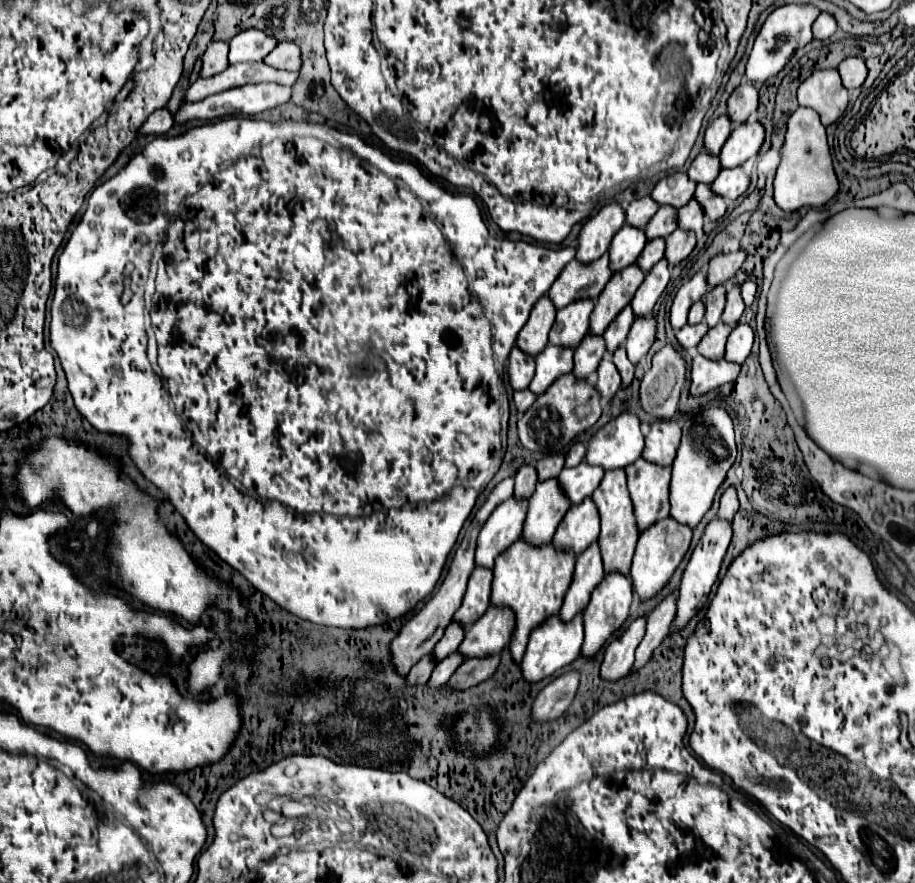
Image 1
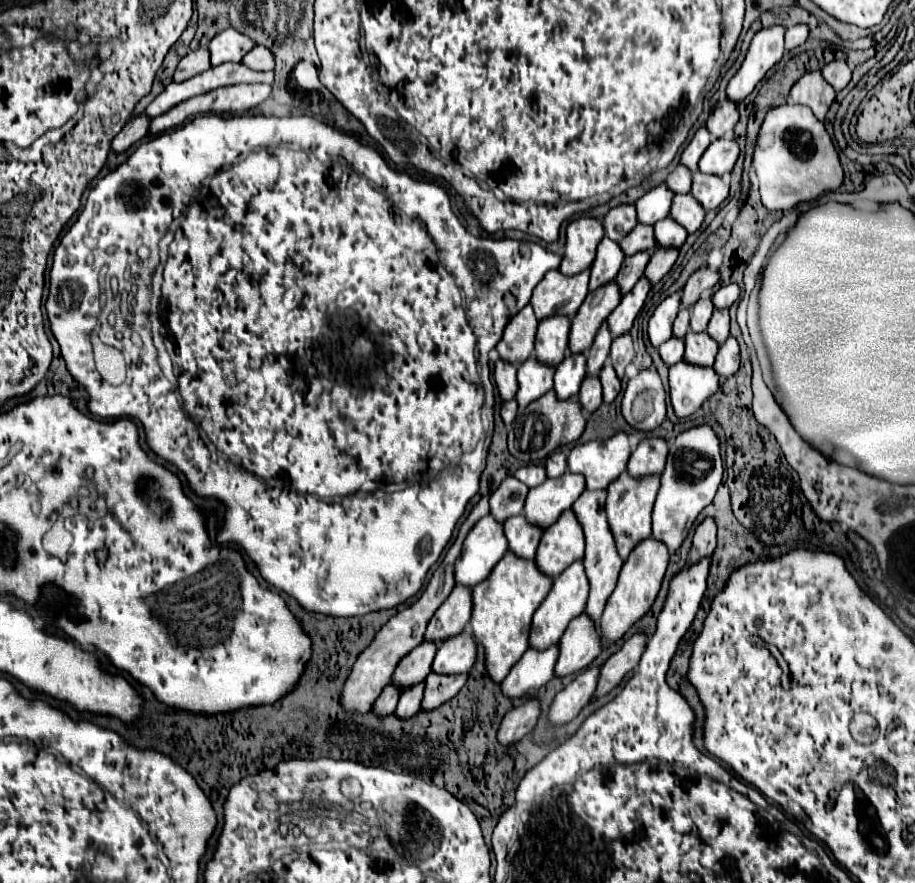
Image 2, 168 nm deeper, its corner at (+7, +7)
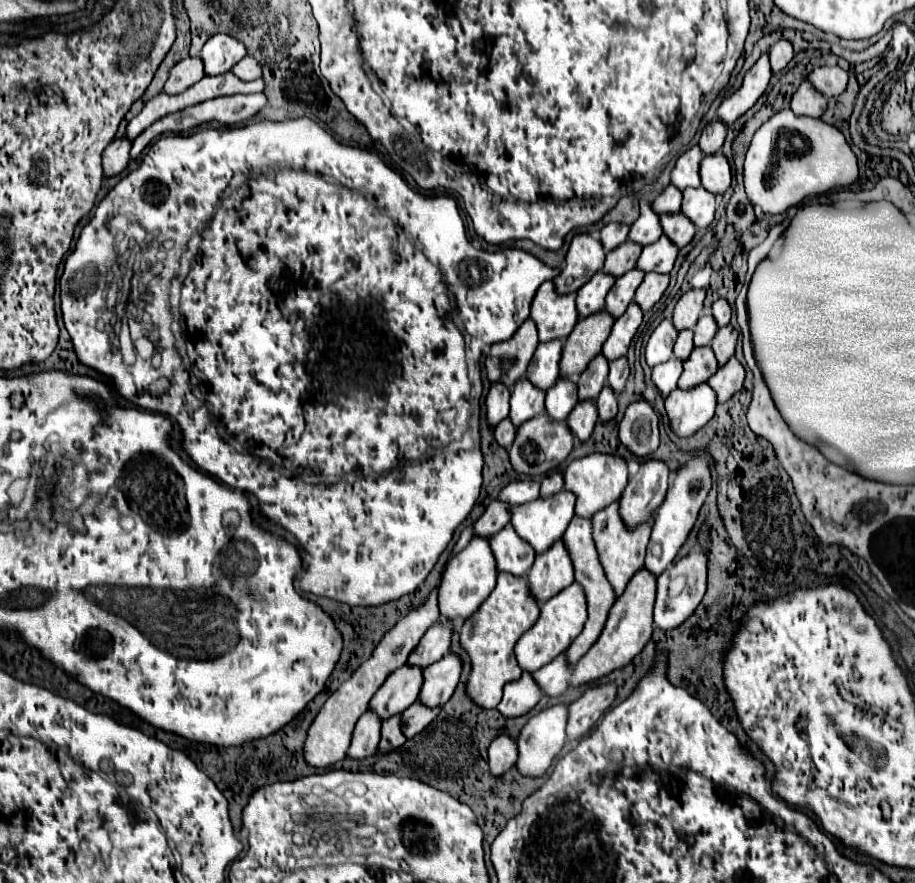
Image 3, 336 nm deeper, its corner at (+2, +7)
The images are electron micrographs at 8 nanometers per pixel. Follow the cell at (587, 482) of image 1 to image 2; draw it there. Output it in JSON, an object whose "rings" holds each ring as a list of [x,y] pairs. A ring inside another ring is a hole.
{"rings":[[[564,473],[556,479],[546,479],[542,485],[530,489],[524,505],[524,515],[530,523],[542,525],[544,529],[552,525],[564,509],[570,509],[572,503],[586,489],[586,481],[578,473]]]}

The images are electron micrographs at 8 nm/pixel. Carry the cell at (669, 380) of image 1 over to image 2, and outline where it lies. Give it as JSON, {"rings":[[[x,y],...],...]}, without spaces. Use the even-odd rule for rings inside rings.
{"rings":[[[654,367],[642,369],[628,381],[622,399],[622,415],[628,425],[640,431],[652,431],[666,419],[666,411],[668,397]]]}

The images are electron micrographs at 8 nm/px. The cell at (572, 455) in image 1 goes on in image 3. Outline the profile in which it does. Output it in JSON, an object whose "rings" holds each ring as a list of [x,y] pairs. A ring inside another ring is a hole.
{"rings":[[[551,473],[541,479],[541,495],[539,497],[551,497],[563,489],[563,475],[561,473]]]}

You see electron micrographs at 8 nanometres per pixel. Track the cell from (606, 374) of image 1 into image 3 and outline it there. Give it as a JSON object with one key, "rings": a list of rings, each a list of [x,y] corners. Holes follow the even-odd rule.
{"rings":[[[583,401],[583,405],[577,403],[577,407],[567,417],[567,425],[569,425],[571,433],[581,443],[591,437],[595,423],[597,423],[597,415],[595,415],[595,403],[593,401],[589,401],[589,403]]]}

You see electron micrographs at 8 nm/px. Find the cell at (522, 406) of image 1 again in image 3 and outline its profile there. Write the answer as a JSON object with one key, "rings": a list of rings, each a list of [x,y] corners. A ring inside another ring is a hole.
{"rings":[[[505,419],[505,421],[501,421],[501,423],[495,427],[493,435],[495,435],[495,441],[497,441],[501,447],[509,449],[511,443],[513,443],[513,439],[515,439],[515,427],[511,425],[511,421]]]}

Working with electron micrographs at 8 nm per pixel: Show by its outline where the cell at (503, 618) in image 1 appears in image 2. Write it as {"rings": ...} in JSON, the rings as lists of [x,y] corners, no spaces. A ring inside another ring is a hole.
{"rings":[[[458,633],[442,641],[432,671],[436,673],[468,673],[476,663],[478,643],[472,633]]]}

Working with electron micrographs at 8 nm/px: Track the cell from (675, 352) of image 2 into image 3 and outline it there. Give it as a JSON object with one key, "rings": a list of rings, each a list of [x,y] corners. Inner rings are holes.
{"rings":[[[671,357],[671,361],[667,361],[663,365],[657,365],[653,369],[651,381],[657,387],[661,397],[667,397],[671,391],[677,389],[677,381],[679,381],[679,375],[681,375],[681,365],[683,363],[677,357]]]}

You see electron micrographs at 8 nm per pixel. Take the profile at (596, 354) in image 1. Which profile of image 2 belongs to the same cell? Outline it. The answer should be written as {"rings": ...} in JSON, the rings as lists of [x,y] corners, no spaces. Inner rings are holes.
{"rings":[[[566,353],[566,359],[556,367],[554,389],[558,397],[568,399],[578,395],[582,379],[586,375],[586,353]]]}

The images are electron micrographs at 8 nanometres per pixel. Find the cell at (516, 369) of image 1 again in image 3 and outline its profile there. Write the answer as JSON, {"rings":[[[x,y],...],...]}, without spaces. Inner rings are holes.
{"rings":[[[493,385],[485,397],[485,417],[489,427],[497,427],[509,413],[511,391],[505,385]]]}

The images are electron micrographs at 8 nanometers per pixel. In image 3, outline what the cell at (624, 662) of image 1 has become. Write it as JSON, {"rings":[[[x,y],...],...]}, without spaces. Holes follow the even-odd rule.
{"rings":[[[567,705],[549,707],[549,709],[541,711],[539,715],[531,717],[527,721],[527,725],[521,729],[521,733],[517,737],[519,757],[517,757],[517,763],[515,763],[517,771],[523,777],[537,779],[537,777],[543,777],[547,773],[553,759],[559,755],[559,751],[563,749],[563,745],[567,741],[567,737],[565,737],[565,721],[567,721]]]}

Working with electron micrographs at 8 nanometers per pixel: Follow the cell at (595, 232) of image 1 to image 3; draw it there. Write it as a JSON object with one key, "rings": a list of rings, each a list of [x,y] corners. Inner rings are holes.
{"rings":[[[575,235],[567,253],[565,269],[555,277],[555,293],[567,295],[581,289],[597,271],[603,269],[605,253],[597,239],[591,235]]]}

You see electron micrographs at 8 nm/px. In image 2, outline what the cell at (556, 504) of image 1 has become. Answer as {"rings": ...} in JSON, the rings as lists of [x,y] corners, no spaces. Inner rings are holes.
{"rings":[[[514,515],[504,521],[504,533],[508,539],[508,549],[512,553],[524,559],[532,559],[536,555],[544,529],[536,523],[530,523],[526,515]]]}

